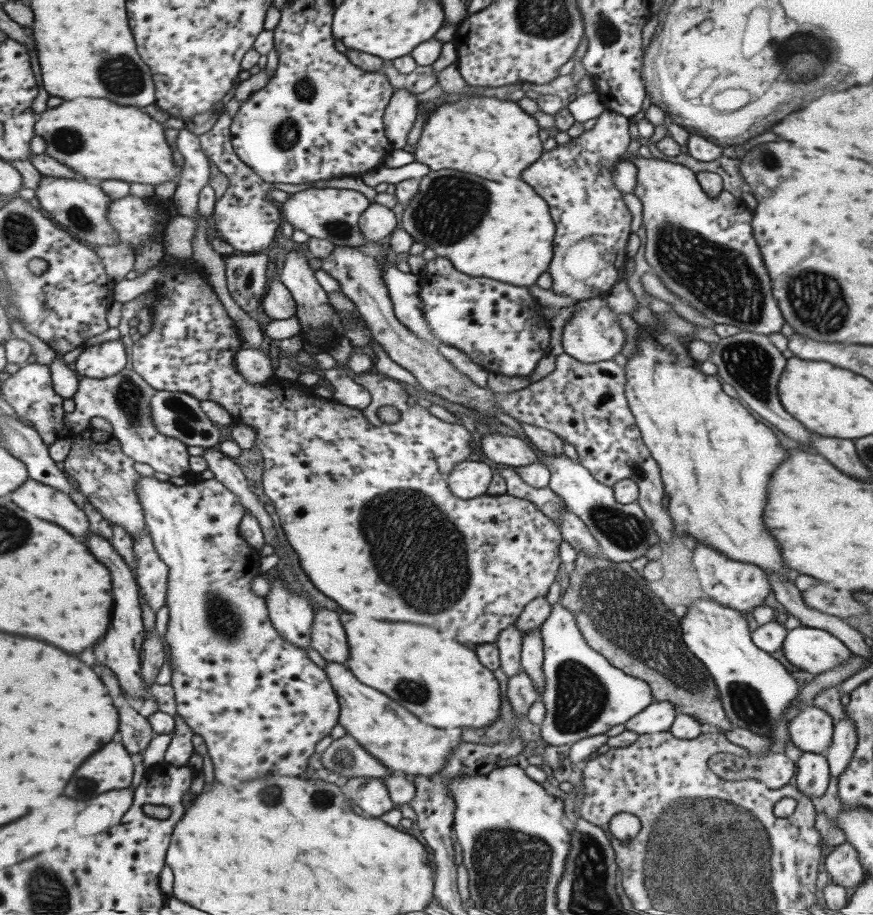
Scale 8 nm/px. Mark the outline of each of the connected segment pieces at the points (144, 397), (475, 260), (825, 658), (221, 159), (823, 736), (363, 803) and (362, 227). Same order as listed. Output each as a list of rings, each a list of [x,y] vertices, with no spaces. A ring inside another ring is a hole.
[[[125,367],[119,370],[119,373],[107,378],[80,377],[77,391],[71,398],[74,402],[74,410],[64,413],[64,426],[73,434],[88,427],[89,419],[93,416],[103,418],[111,425],[111,435],[120,444],[123,454],[135,462],[149,464],[154,472],[161,472],[169,477],[184,477],[190,470],[187,445],[155,429],[151,419],[151,409],[149,409],[149,398],[153,397],[155,392],[152,386],[139,377],[139,374]]]
[[[430,170],[419,179],[415,196],[403,205],[400,226],[411,236],[413,242],[431,248],[436,256],[447,258],[460,273],[472,277],[492,278],[513,286],[527,287],[535,284],[539,274],[547,270],[551,258],[553,222],[549,218],[547,204],[520,178],[489,182],[459,171]]]
[[[803,625],[787,631],[781,649],[789,663],[814,675],[833,670],[854,655],[829,632]]]
[[[223,110],[207,132],[198,134],[199,146],[202,146],[203,154],[228,180],[225,192],[215,201],[211,220],[214,223],[215,236],[227,242],[235,251],[240,254],[257,253],[267,248],[277,237],[277,229],[280,228],[283,220],[280,209],[275,207],[269,197],[269,192],[273,192],[274,189],[271,183],[257,176],[234,154],[230,141],[231,121],[231,116]]]
[[[809,704],[787,722],[787,732],[789,740],[802,752],[824,755],[831,744],[833,725],[824,710]]]
[[[346,778],[341,790],[367,817],[381,816],[395,807],[382,778]]]
[[[372,202],[361,213],[358,223],[359,231],[365,237],[365,242],[375,242],[393,232],[397,226],[397,218],[391,209]]]

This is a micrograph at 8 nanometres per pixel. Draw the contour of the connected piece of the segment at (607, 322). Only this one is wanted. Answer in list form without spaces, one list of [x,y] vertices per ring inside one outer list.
[[[603,296],[576,301],[573,313],[569,316],[569,319],[565,320],[563,325],[561,344],[563,352],[567,356],[575,358],[575,361],[582,364],[609,361],[615,354],[619,354],[621,344],[623,344],[623,331],[621,325],[619,325],[619,319],[609,309]]]

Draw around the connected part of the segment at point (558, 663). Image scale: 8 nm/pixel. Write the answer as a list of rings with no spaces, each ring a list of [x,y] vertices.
[[[558,601],[551,605],[550,613],[545,622],[541,623],[539,631],[543,644],[542,673],[545,678],[543,693],[539,698],[545,708],[543,721],[539,725],[543,742],[551,746],[570,745],[581,738],[603,734],[611,726],[627,722],[653,701],[651,689],[645,681],[623,673],[611,666],[605,657],[591,650],[581,637],[573,615]]]

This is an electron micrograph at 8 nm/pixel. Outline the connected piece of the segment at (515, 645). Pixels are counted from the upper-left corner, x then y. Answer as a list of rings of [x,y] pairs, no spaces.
[[[515,622],[501,630],[493,644],[498,650],[498,667],[506,677],[519,673],[522,634],[519,633]]]

